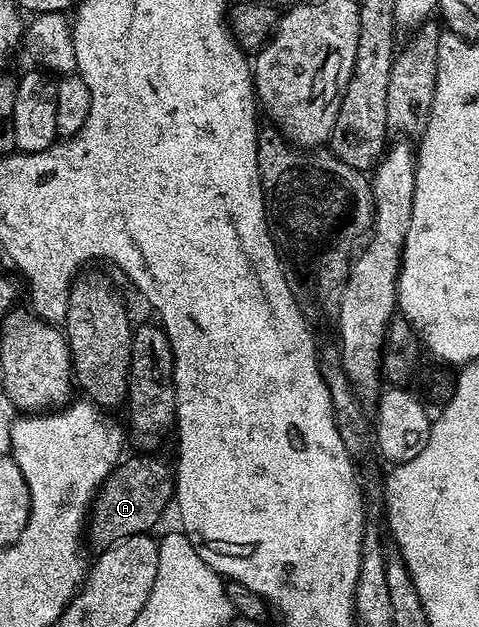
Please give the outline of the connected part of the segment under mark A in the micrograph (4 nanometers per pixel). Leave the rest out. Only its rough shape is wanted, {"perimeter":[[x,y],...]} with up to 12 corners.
{"perimeter":[[159,455],[124,460],[91,502],[100,550],[150,534],[173,501]]}

